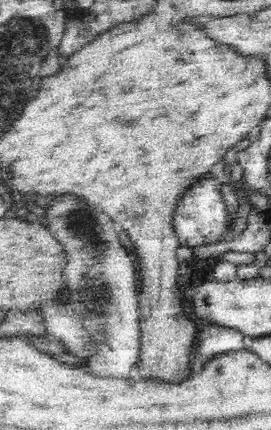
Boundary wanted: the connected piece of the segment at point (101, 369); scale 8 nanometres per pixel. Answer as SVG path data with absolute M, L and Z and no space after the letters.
M61 195L61 198L54 198L54 202L51 202L47 209L47 227L61 244L61 251L65 252L65 262L61 268L63 290L57 294L57 298L41 302L37 308L46 328L42 336L45 336L49 343L59 344L63 354L91 360L81 366L89 376L107 376L129 382L133 368L136 370L137 362L141 360L139 292L134 275L135 264L129 256L130 250L119 241L119 227L110 216L99 212L95 207L87 207L83 202L75 200L75 196Z

